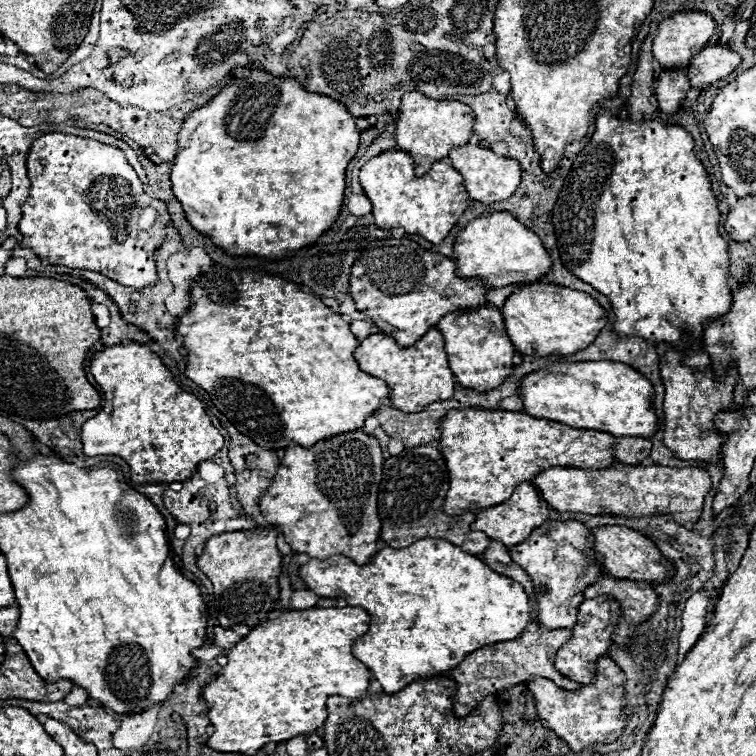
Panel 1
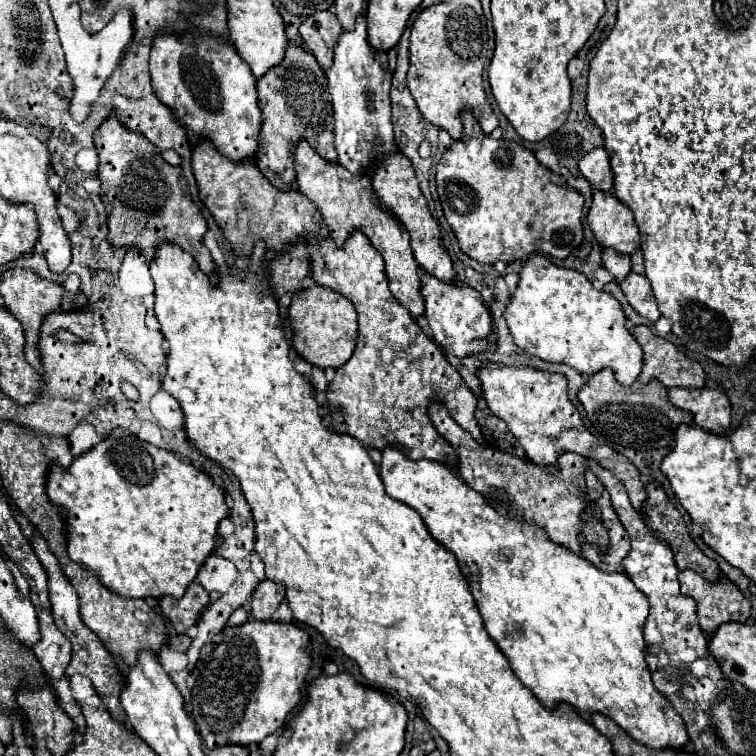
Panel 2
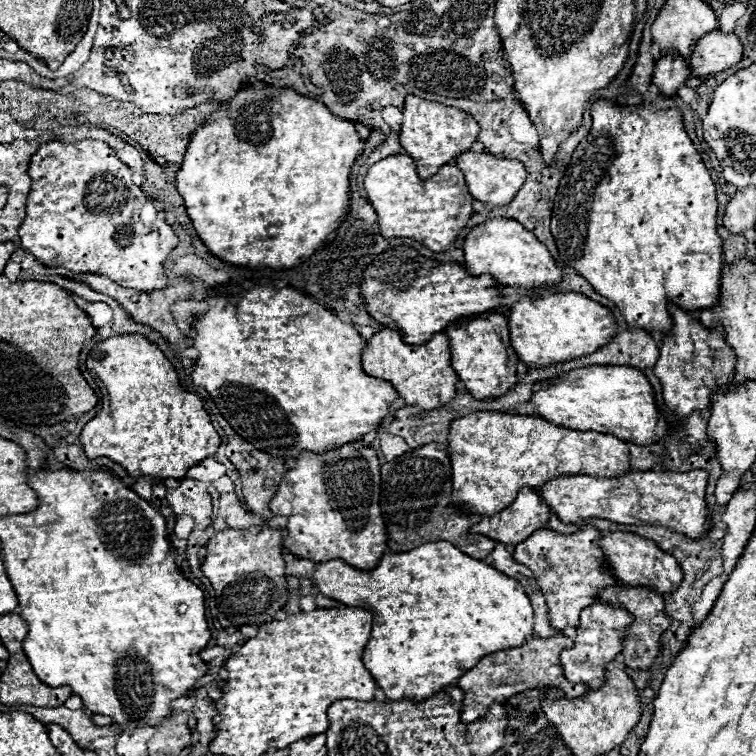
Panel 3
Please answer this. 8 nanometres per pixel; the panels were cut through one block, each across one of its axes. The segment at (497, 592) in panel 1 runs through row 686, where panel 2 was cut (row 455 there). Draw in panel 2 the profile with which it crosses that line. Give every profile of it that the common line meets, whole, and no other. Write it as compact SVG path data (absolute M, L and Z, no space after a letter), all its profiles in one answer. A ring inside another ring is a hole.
M388 446L382 452L380 476L388 496L414 508L434 540L456 554L486 632L504 652L514 674L544 706L556 710L560 704L568 704L578 714L604 714L648 748L684 750L688 746L688 734L684 732L680 716L652 684L642 636L650 606L648 598L634 588L628 576L604 574L586 558L550 542L546 530L528 522L502 518L478 492L468 488L468 484L440 462L408 460L398 448Z

